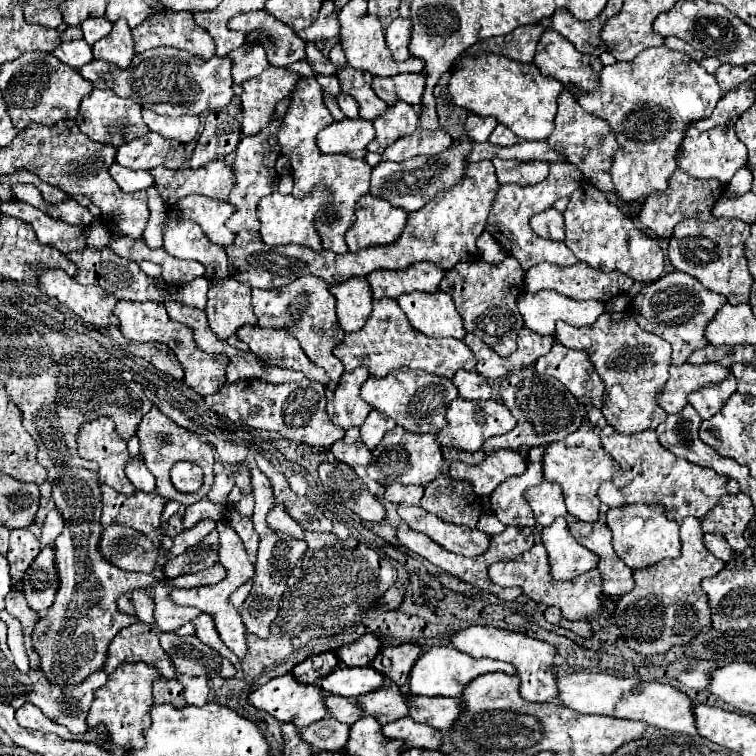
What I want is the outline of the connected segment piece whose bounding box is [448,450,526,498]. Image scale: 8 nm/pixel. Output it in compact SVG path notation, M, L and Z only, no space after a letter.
M494 450L476 466L464 462L452 462L448 474L452 480L466 480L472 484L474 494L484 498L498 484L510 476L520 476L526 468L524 458L514 450Z

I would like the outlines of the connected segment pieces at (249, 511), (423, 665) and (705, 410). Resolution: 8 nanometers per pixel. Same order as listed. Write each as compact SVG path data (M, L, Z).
M252 494L242 496L241 500L236 504L236 510L238 510L242 516L252 516L254 510Z
M434 646L428 652L424 652L416 664L410 670L410 692L418 694L418 696L460 696L464 686L474 680L476 676L488 674L488 672L506 672L506 674L514 674L514 666L506 664L506 662L498 662L498 660L490 660L490 658L472 658L468 654L462 654L458 650L454 650L452 646Z
M730 374L724 382L720 384L710 384L694 394L690 394L690 402L696 408L696 412L700 414L702 420L712 418L714 414L718 414L718 410L722 408L722 404L726 402L726 398L730 398L736 392L736 380Z

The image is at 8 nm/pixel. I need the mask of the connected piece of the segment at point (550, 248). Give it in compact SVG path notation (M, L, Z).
M552 162L550 164L550 174L546 180L542 180L536 186L514 186L514 184L502 184L498 188L498 194L494 198L494 206L490 210L490 218L486 220L486 232L492 234L492 238L496 238L500 242L500 246L514 258L518 258L520 266L524 270L540 264L540 262L550 262L550 264L558 264L558 266L572 266L576 264L576 256L566 248L562 250L562 242L554 242L554 240L542 240L538 238L528 220L538 214L544 212L546 208L550 208L558 198L562 196L570 196L574 190L578 190L578 186L582 186L582 172L568 164L568 162Z

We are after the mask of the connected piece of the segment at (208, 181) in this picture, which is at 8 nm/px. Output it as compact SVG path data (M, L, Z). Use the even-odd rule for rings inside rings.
M226 160L208 162L200 170L190 168L168 170L164 166L158 166L152 170L152 176L166 204L176 204L188 194L202 194L216 200L226 200L234 186L232 168L228 166Z

